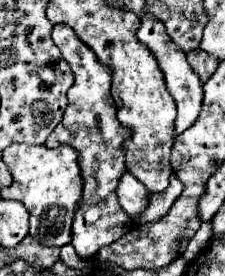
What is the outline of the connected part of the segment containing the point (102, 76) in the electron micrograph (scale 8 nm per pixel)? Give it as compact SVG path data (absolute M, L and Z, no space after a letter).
M54 24L52 40L60 48L62 58L70 64L74 74L74 84L68 90L68 106L64 110L62 122L56 130L46 138L48 148L56 148L62 144L70 144L80 154L80 172L84 178L84 190L80 198L80 206L74 214L72 224L72 246L80 258L92 258L102 246L116 242L132 228L132 218L122 210L116 198L118 178L124 174L124 150L122 142L130 136L124 126L120 126L116 118L114 100L110 96L112 70L104 66L88 46L76 38L76 32L70 26Z

